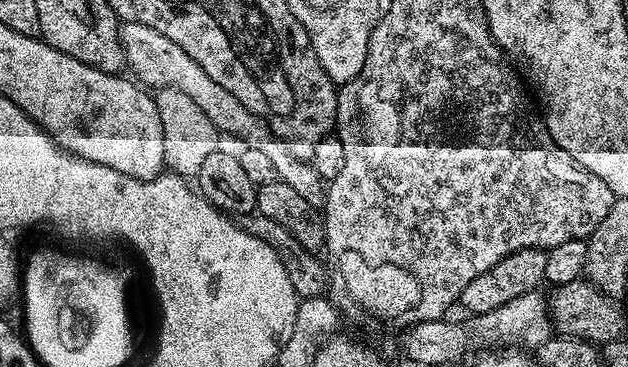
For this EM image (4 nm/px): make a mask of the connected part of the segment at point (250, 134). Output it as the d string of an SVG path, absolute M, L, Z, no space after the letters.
M124 23L120 27L119 37L123 43L123 58L126 67L129 72L131 68L130 75L140 85L151 90L176 88L189 94L189 98L193 98L193 102L201 106L205 118L213 122L213 126L220 134L227 135L228 132L229 135L244 140L244 145L248 149L265 154L273 162L278 179L293 186L293 190L297 190L297 194L301 194L305 202L309 202L312 206L324 203L325 181L317 174L317 170L313 170L310 162L296 158L289 150L287 143L271 133L271 129L267 127L267 122L262 116L245 110L245 106L241 106L241 102L237 102L237 98L233 98L233 94L225 90L225 86L217 86L217 82L213 82L213 78L209 78L209 74L205 74L205 70L201 70L201 66L197 66L197 62L193 62L193 58L189 58L185 50L181 50L181 46L177 46L177 42L169 42L165 34L157 34L157 30L149 26L129 23Z

